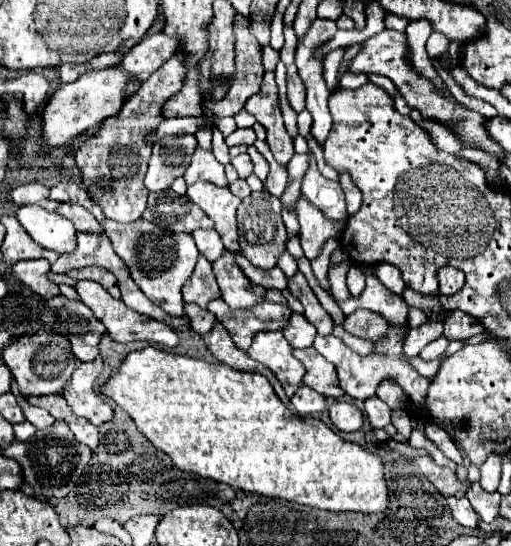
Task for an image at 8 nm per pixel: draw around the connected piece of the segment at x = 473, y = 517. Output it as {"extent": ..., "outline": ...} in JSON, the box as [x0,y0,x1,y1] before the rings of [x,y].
{"extent":[447,496,479,528],"outline":[[[449,496],[449,498],[447,498],[447,504],[449,504],[449,508],[451,508],[453,518],[455,518],[459,524],[465,524],[467,528],[477,528],[477,524],[479,524],[479,514],[471,508],[467,496],[463,496],[463,498]]]}

